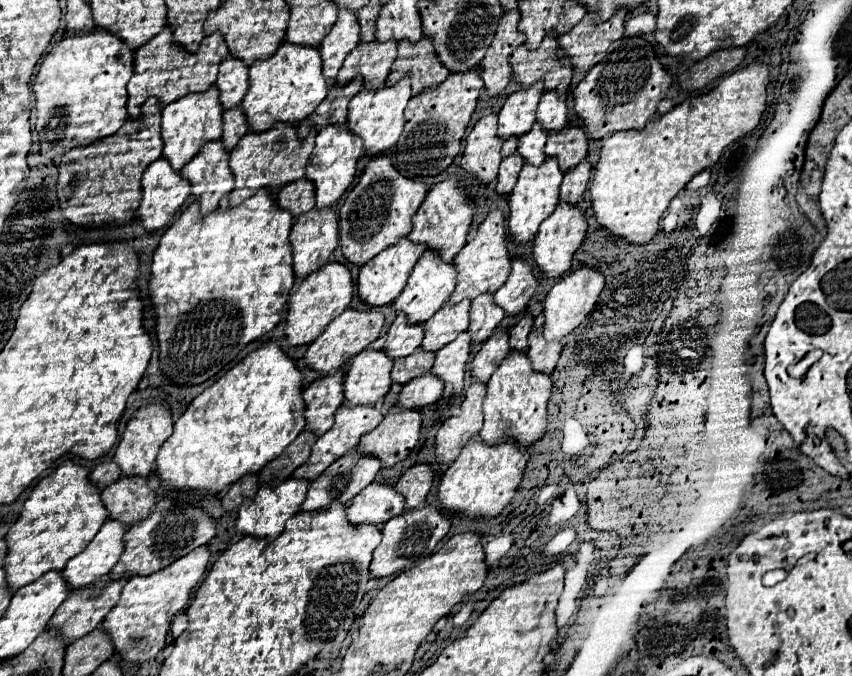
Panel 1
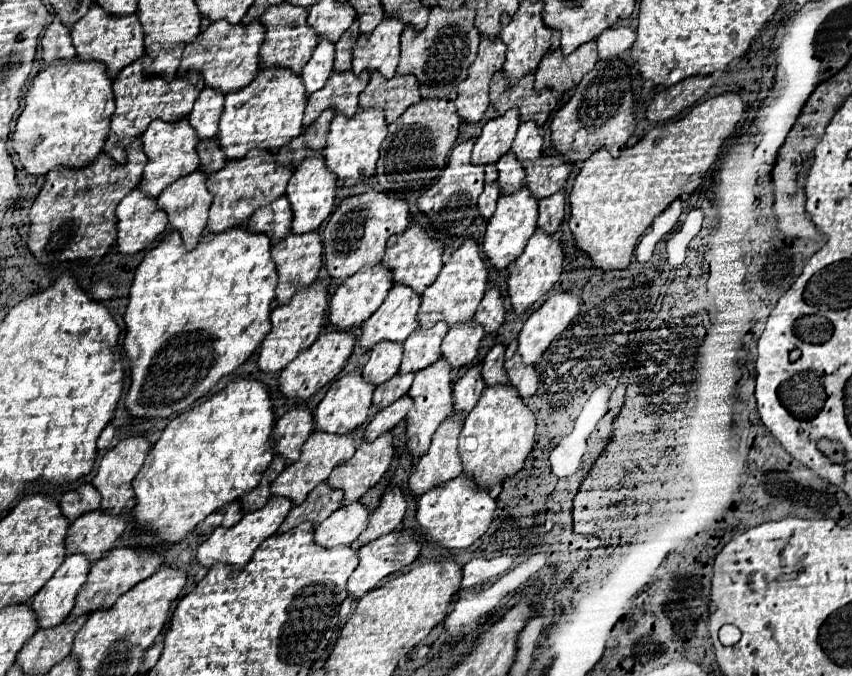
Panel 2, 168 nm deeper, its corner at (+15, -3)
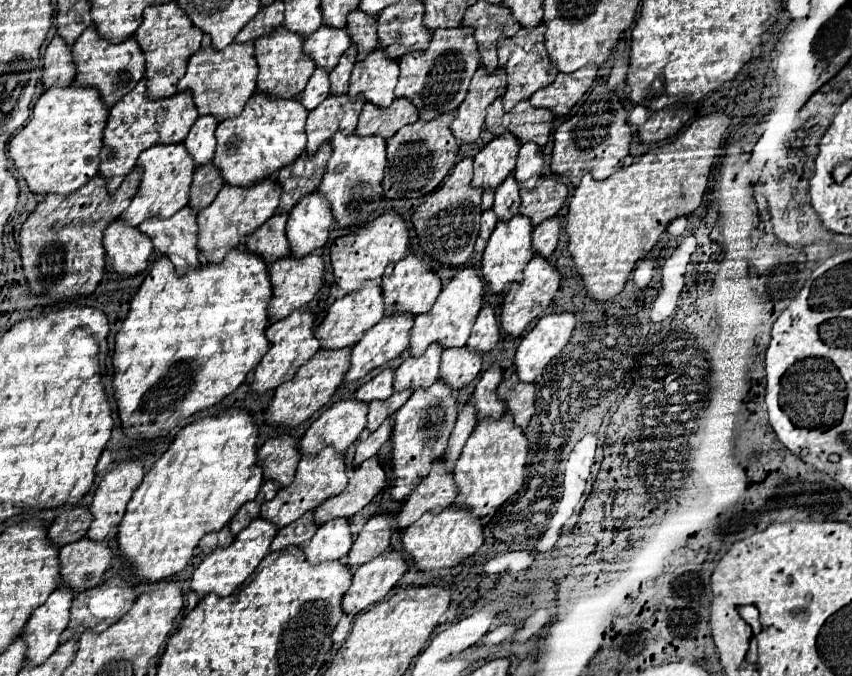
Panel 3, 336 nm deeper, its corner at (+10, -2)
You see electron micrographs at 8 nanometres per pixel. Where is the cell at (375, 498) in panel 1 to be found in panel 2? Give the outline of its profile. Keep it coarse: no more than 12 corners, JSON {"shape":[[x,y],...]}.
{"shape":[[345,505],[315,527],[325,549],[351,545],[369,509]]}

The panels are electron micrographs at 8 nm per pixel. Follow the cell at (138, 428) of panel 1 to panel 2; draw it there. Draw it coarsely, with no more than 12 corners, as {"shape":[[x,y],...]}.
{"shape":[[145,437],[105,453],[93,487],[99,511],[123,513],[149,453]]}

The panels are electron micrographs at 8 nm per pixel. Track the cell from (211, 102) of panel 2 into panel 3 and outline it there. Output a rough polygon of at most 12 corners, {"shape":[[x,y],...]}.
{"shape":[[198,116],[184,144],[196,166],[212,160],[218,118]]}

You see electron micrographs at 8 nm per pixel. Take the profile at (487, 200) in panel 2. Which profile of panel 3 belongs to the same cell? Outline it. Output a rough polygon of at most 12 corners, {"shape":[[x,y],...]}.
{"shape":[[492,208],[482,212],[480,238],[488,240],[494,226],[496,214]]}

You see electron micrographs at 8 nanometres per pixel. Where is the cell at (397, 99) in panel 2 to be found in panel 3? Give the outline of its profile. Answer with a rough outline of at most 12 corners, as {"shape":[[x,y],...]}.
{"shape":[[394,98],[388,108],[366,102],[356,134],[390,138],[418,120],[408,98]]}

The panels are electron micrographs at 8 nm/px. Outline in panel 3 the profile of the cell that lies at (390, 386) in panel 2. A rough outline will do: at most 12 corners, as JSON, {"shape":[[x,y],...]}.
{"shape":[[410,388],[370,402],[368,432],[374,432],[408,398]]}

